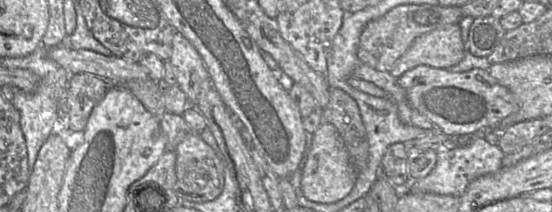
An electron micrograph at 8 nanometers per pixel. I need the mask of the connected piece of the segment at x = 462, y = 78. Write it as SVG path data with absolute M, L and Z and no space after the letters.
M420 65L403 73L397 81L405 90L411 108L426 116L436 129L448 136L480 135L481 131L495 130L504 118L519 109L515 95L493 78L489 69L451 72Z

